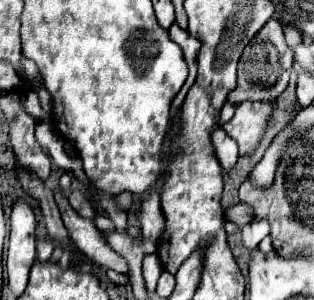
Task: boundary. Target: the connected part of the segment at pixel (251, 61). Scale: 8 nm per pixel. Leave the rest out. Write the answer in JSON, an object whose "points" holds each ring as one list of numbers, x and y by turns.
{"points":[[271,19,243,49,237,69,237,87,233,93,229,93,229,103,239,105,243,101,275,101,289,83,291,65,293,65,293,51,285,43,281,23,277,19]]}

